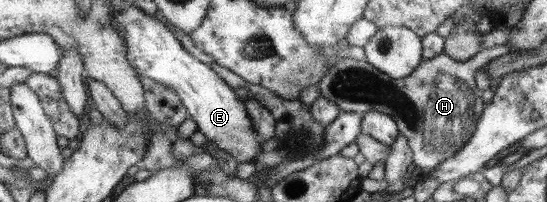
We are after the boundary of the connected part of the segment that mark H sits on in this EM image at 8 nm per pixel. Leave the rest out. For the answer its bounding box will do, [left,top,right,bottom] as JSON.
[319,42,511,171]

